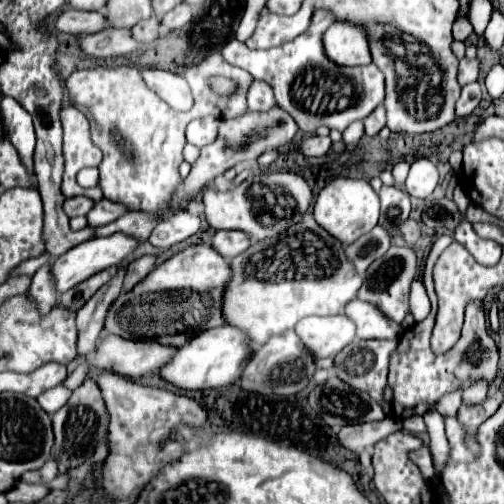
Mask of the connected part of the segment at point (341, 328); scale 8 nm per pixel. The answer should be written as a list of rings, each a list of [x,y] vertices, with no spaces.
[[[347,315],[307,317],[295,325],[305,349],[315,357],[335,357],[355,337],[355,323]]]

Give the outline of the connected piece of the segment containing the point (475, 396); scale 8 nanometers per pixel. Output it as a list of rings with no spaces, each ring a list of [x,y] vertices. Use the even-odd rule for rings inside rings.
[[[477,381],[477,383],[471,383],[465,391],[463,391],[463,401],[475,405],[475,403],[481,403],[485,397],[487,397],[487,389],[489,389],[489,383],[487,381]]]

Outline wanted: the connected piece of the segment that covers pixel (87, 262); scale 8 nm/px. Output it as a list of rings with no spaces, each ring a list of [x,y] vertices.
[[[115,233],[111,237],[93,237],[93,239],[77,245],[73,249],[69,249],[67,253],[63,253],[61,257],[57,257],[53,261],[51,273],[55,273],[55,291],[65,293],[67,289],[71,289],[71,287],[83,283],[85,279],[89,279],[91,275],[99,273],[101,269],[107,269],[111,265],[121,265],[127,259],[127,255],[133,253],[135,247],[139,247],[139,243],[133,237]]]

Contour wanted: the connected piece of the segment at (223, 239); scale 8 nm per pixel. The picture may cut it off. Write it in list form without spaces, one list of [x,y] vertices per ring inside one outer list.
[[[215,231],[211,237],[211,247],[229,259],[243,253],[249,247],[249,239],[241,231]]]

